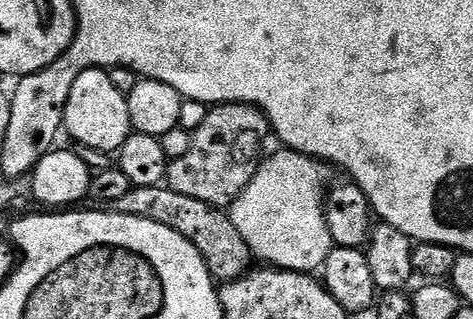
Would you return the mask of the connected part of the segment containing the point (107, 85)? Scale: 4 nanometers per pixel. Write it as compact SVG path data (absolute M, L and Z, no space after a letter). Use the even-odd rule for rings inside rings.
M103 69L80 73L69 93L61 118L66 134L71 134L81 146L91 151L118 153L133 134L127 95L119 90L112 76Z

